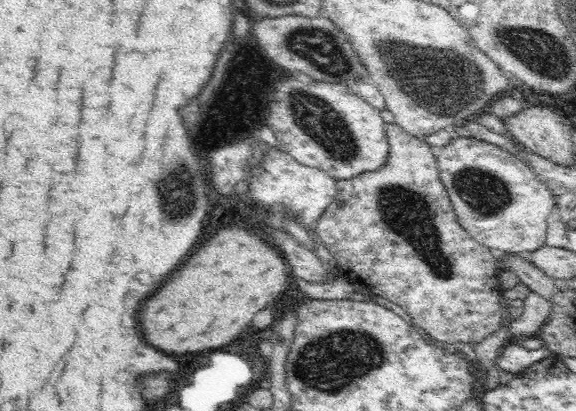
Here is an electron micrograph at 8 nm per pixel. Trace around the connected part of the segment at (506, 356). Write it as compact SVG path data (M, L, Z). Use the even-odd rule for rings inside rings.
M508 342L500 349L500 355L496 362L502 370L519 374L529 366L554 356L556 356L555 353L547 348L529 350L529 348L525 348L521 343Z

